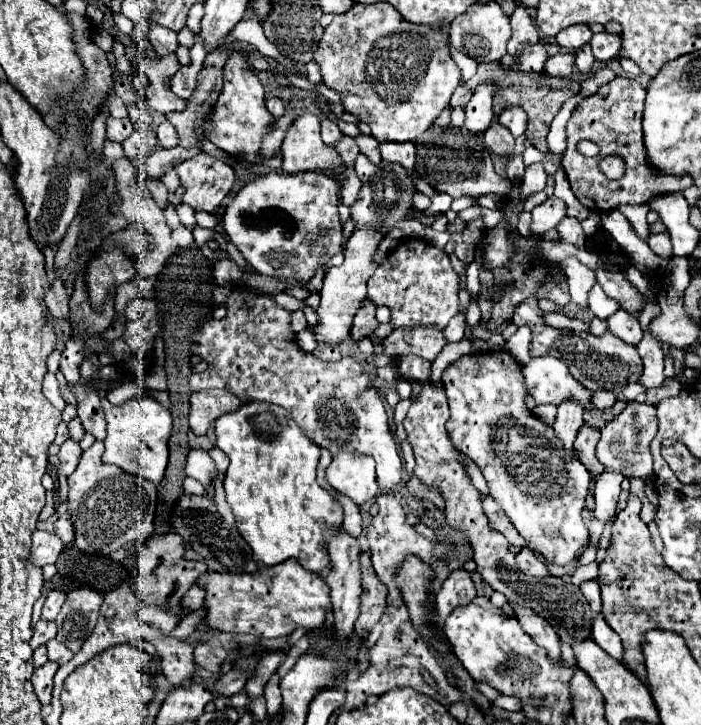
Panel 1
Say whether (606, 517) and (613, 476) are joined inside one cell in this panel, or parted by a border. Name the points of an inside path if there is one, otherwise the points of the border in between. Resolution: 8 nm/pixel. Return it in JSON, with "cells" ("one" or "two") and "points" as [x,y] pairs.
{"cells":"one","points":[[605,497]]}

